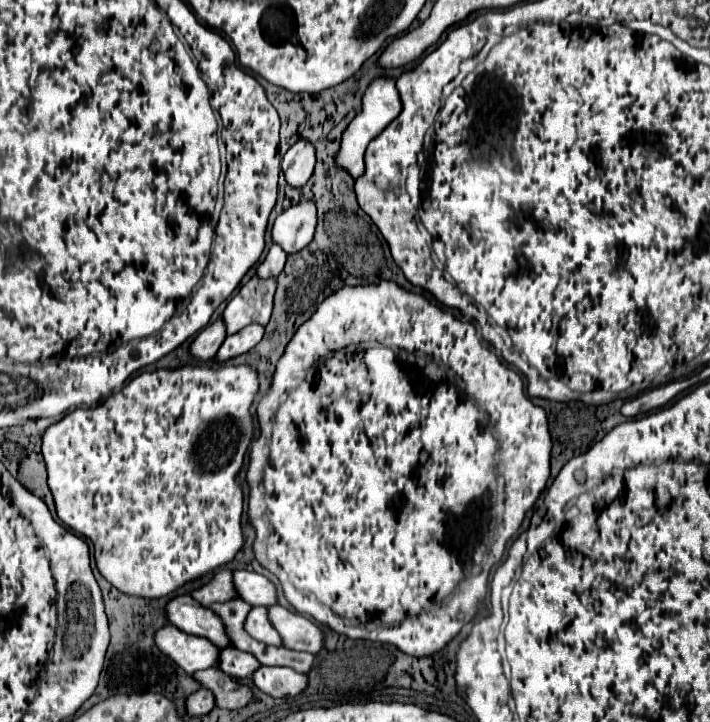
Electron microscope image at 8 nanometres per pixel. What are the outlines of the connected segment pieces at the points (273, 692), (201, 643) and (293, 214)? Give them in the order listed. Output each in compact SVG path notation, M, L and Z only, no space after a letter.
M262 666L258 672L252 674L252 678L262 692L274 698L298 696L308 686L306 674L300 674L292 668L280 668L280 666Z
M172 624L156 632L156 646L188 674L220 666L220 648L216 648L210 640L202 636L192 636L176 630Z
M302 200L282 212L272 228L272 238L280 244L288 254L294 254L310 244L318 224L316 202Z

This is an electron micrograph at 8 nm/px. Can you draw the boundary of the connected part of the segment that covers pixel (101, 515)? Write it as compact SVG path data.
M188 364L180 368L160 368L154 372L142 372L134 380L130 380L120 392L106 398L104 404L98 408L88 410L74 410L66 414L60 422L48 426L42 434L42 456L48 472L48 488L54 496L56 514L58 518L70 526L74 532L82 534L94 544L94 560L100 574L116 586L118 592L128 596L140 596L148 600L164 598L178 588L182 588L188 582L200 580L208 572L216 570L218 566L224 566L234 560L234 556L244 546L246 538L242 534L242 512L244 512L244 492L240 482L240 470L244 466L244 456L250 448L250 442L254 440L254 416L250 412L250 406L254 402L254 396L258 394L260 380L256 368L248 364L240 366L228 366L222 364L218 368L202 366L202 364Z

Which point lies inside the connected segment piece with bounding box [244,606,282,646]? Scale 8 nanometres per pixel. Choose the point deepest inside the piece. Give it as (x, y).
(257, 624)

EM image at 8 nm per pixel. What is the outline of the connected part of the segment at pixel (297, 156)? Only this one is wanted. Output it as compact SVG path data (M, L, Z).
M306 140L294 142L282 160L282 170L286 174L288 184L290 186L306 184L314 172L314 162L316 162L316 150L312 142Z

